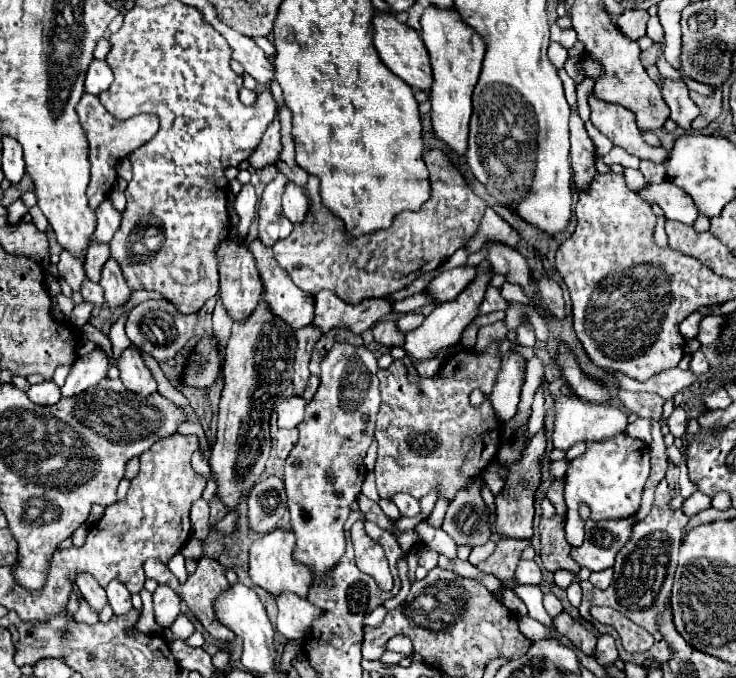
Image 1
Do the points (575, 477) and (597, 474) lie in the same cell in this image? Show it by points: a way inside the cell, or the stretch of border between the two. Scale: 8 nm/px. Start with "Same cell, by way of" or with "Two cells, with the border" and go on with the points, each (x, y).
Same cell, by way of (586, 476)

